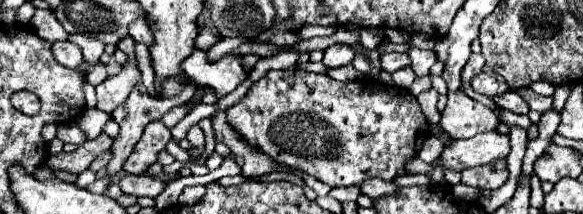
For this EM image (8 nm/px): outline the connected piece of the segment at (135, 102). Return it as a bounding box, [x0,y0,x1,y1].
[107,79,197,175]

